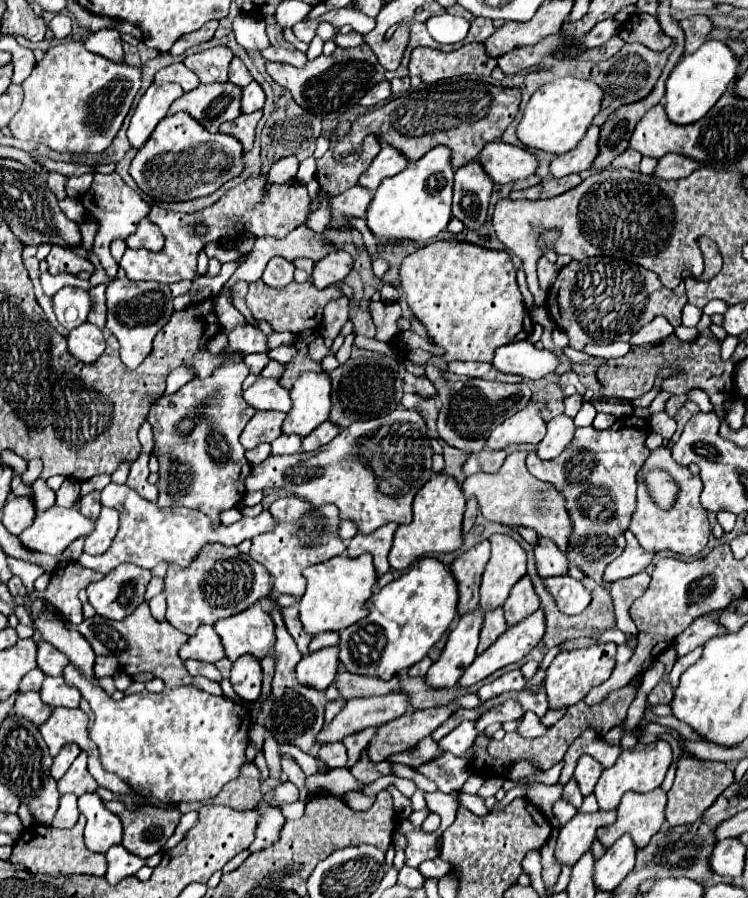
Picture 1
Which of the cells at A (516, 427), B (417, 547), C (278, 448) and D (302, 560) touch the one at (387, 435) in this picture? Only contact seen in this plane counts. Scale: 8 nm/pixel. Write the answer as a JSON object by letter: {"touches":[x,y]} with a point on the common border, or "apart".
{"A":"apart","B":{"touches":[412,502]},"C":{"touches":[286,454]},"D":{"touches":[318,505]}}

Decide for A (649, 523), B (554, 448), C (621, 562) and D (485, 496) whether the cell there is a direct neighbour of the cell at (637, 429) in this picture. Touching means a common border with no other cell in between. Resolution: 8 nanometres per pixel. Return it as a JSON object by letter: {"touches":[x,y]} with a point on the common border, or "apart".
{"A":{"touches":[636,489]},"B":{"touches":[559,453]},"C":{"touches":[615,558]},"D":{"touches":[559,492]}}

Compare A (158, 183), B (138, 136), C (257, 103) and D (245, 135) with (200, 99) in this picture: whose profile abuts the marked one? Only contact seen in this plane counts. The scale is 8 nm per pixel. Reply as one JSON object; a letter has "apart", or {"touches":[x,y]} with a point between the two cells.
{"A":{"touches":[194,118]},"B":{"touches":[173,101]},"C":{"touches":[240,100]},"D":{"touches":[228,120]}}

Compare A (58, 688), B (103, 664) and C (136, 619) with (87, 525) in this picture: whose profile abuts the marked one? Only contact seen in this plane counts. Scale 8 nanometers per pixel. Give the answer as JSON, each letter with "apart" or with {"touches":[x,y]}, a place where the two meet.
{"A":"apart","B":"apart","C":"apart"}

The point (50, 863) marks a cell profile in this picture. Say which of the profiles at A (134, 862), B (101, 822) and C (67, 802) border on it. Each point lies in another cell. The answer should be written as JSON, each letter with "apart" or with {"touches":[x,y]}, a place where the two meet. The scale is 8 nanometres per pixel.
{"A":{"touches":[107,864]},"B":{"touches":[85,841]},"C":{"touches":[66,828]}}

